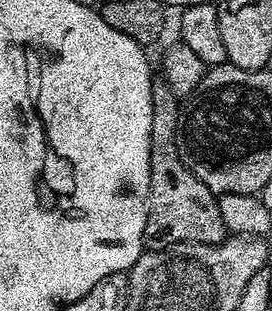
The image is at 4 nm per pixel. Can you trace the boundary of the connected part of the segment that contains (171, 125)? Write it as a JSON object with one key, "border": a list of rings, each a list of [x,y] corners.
{"border":[[[163,80],[154,81],[151,92],[151,176],[149,177],[149,211],[144,245],[151,250],[165,250],[180,242],[223,242],[227,231],[219,216],[218,195],[209,191],[181,159],[179,131],[181,102]]]}

